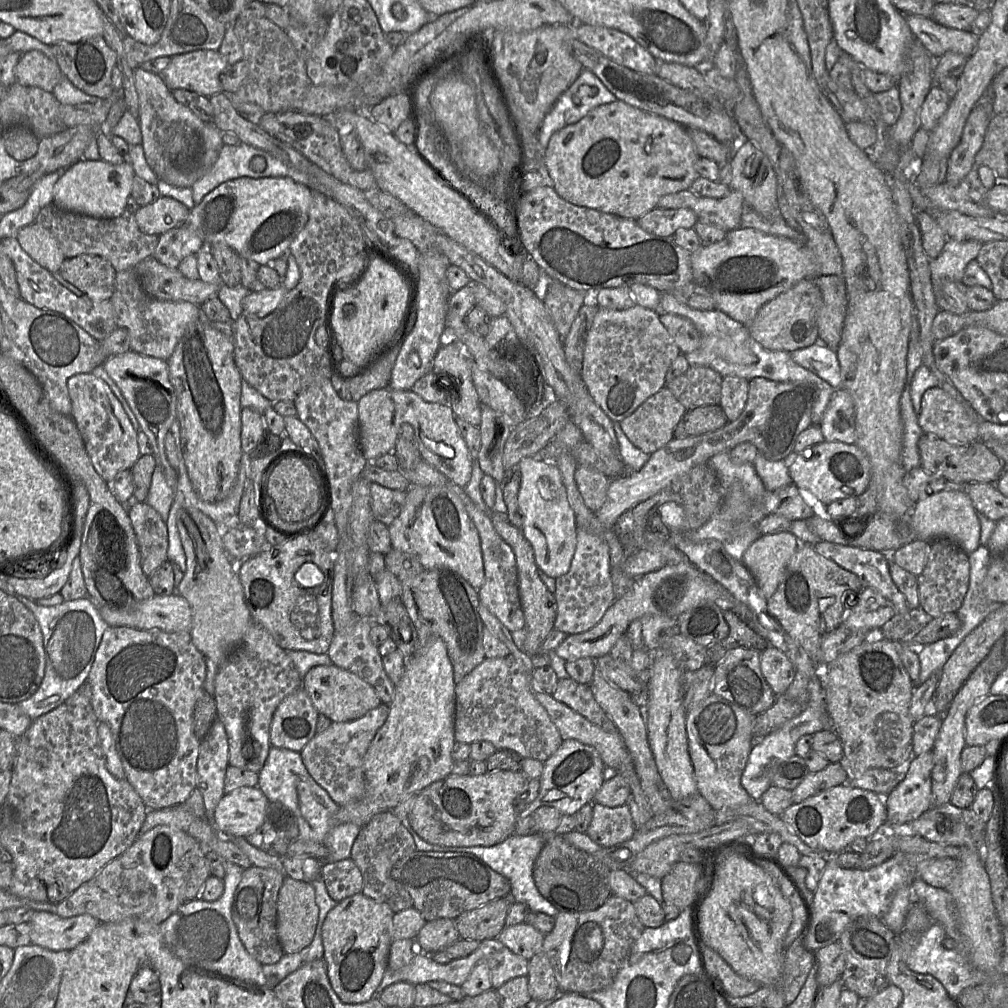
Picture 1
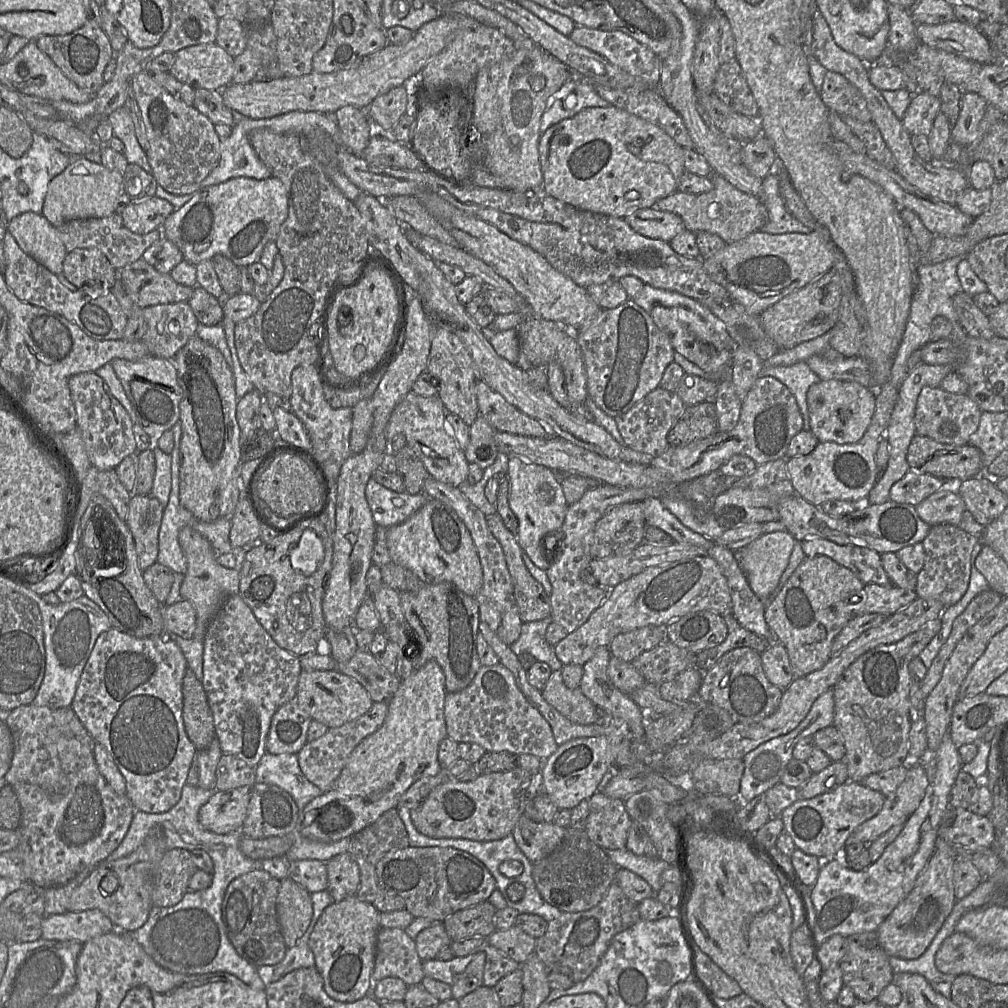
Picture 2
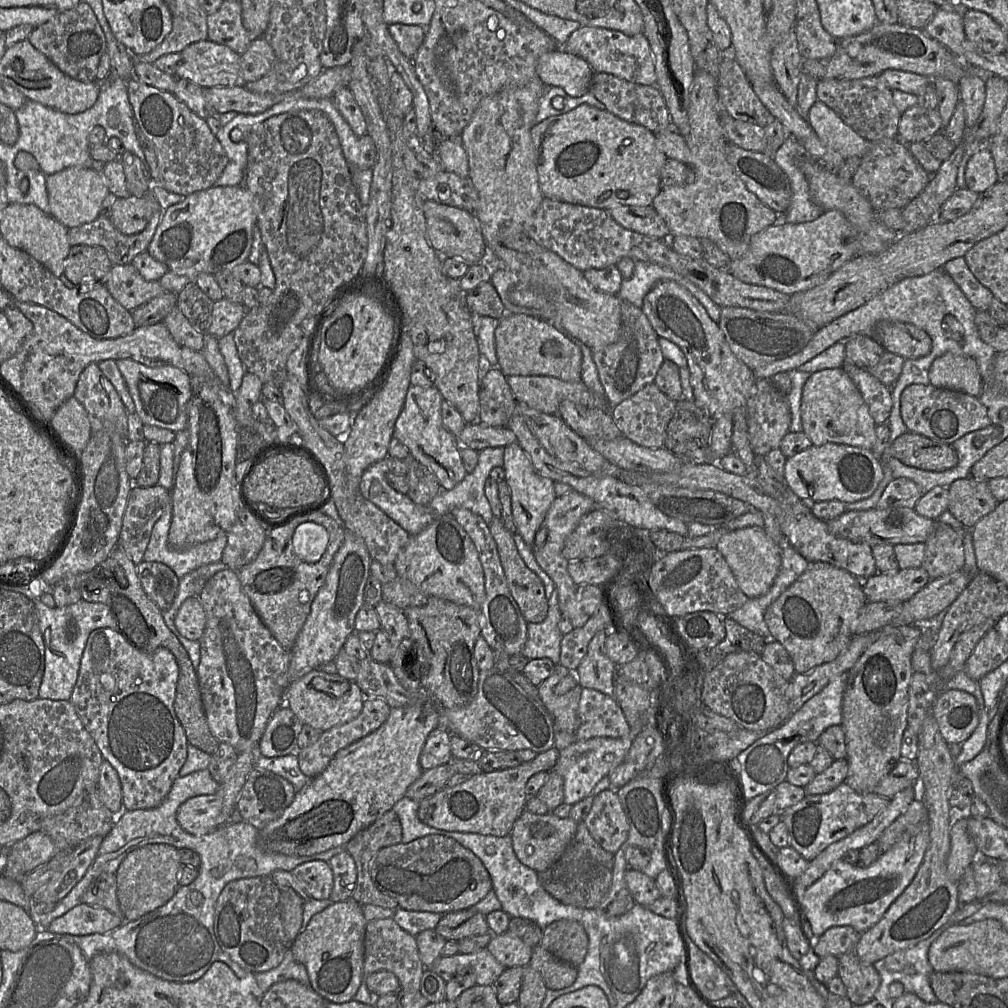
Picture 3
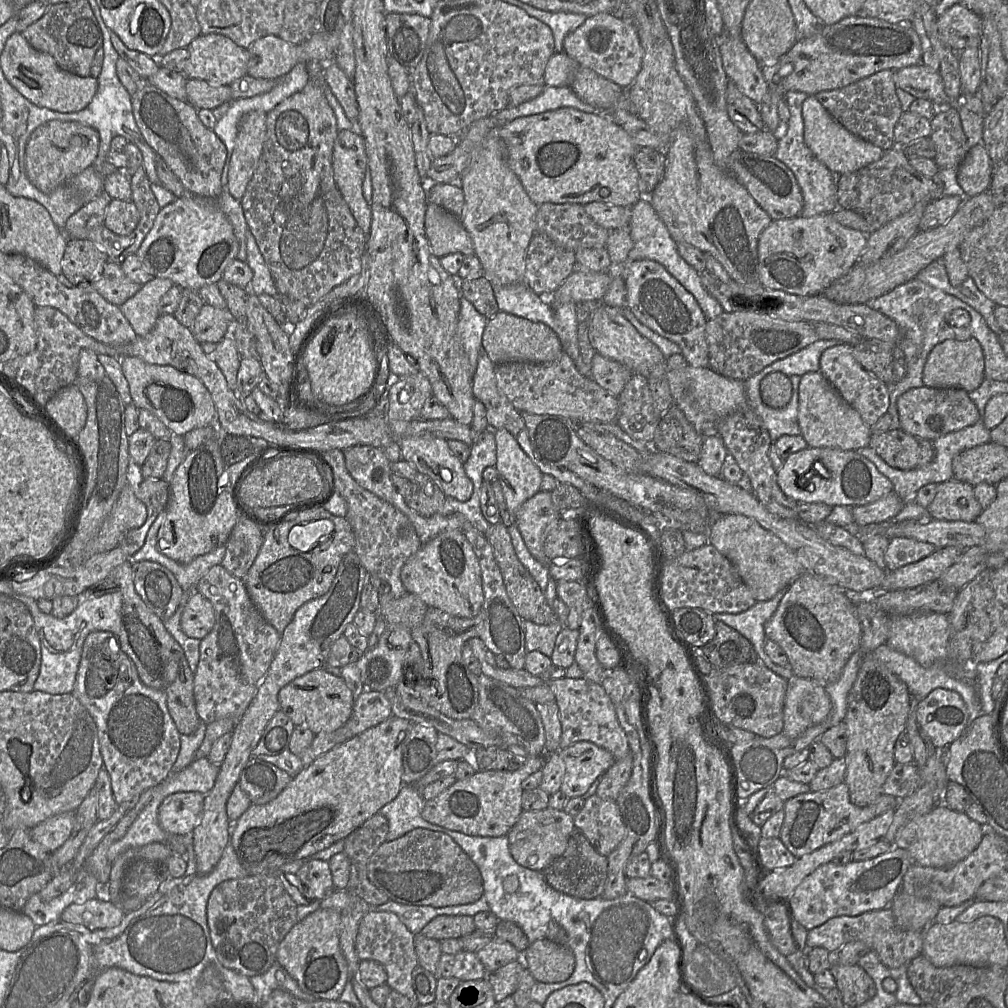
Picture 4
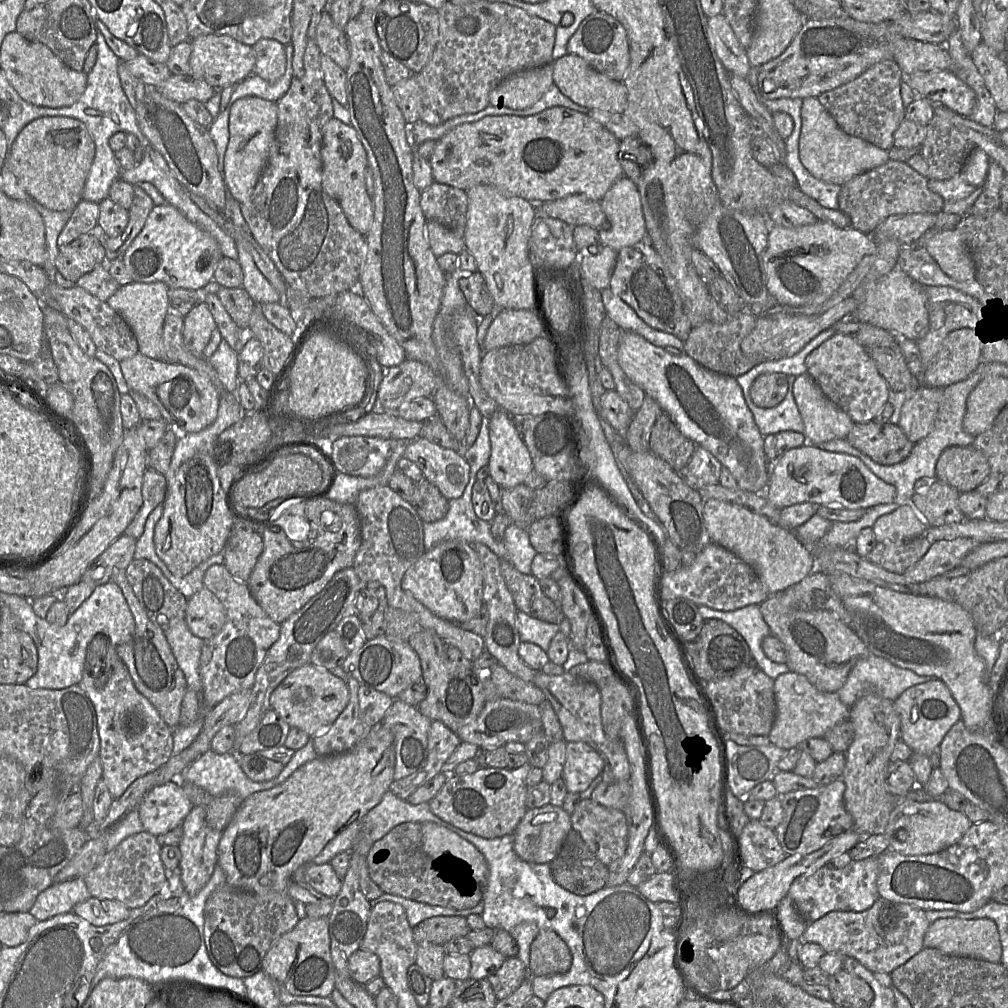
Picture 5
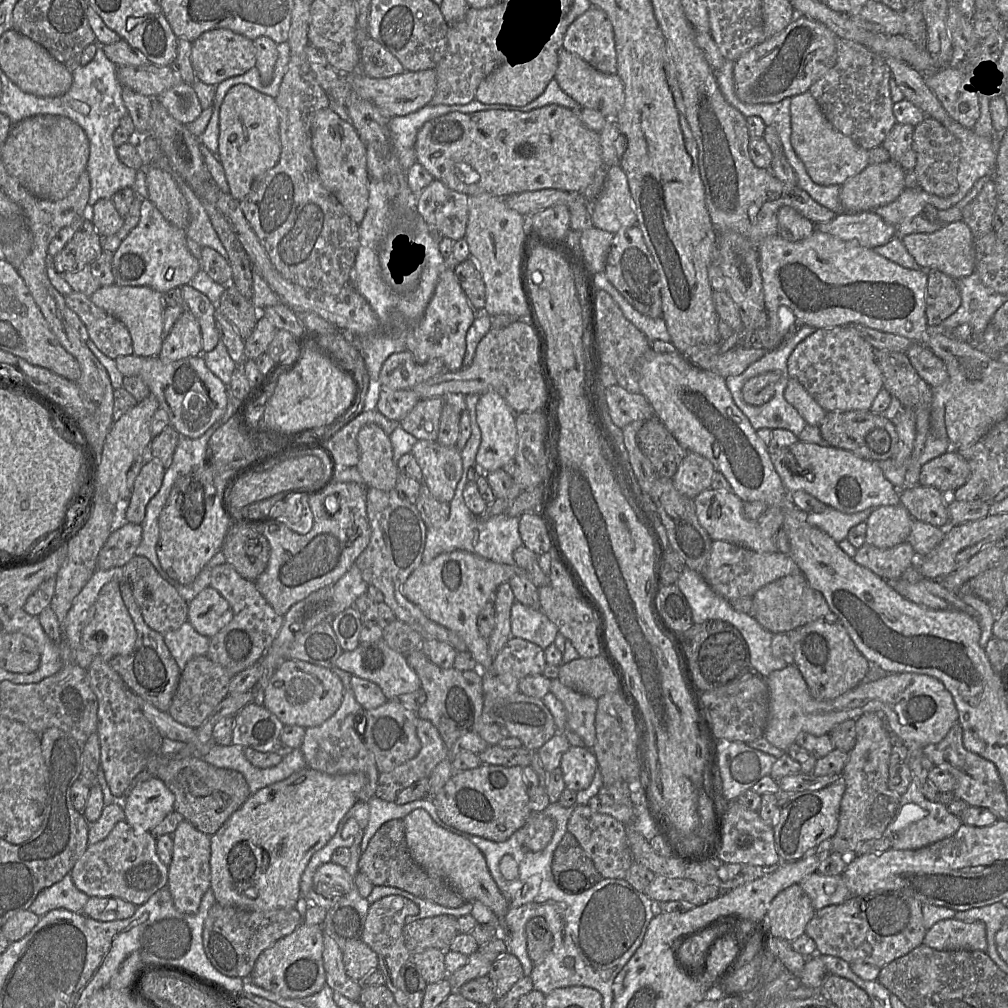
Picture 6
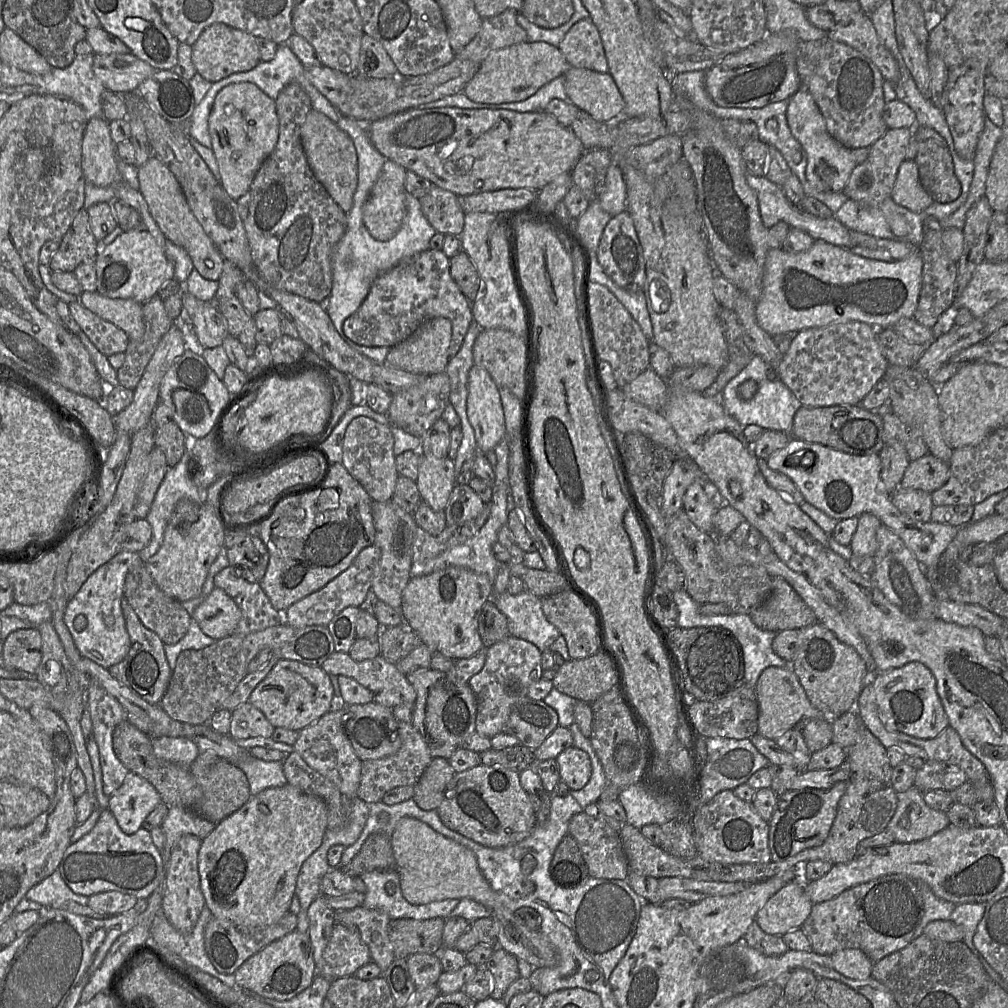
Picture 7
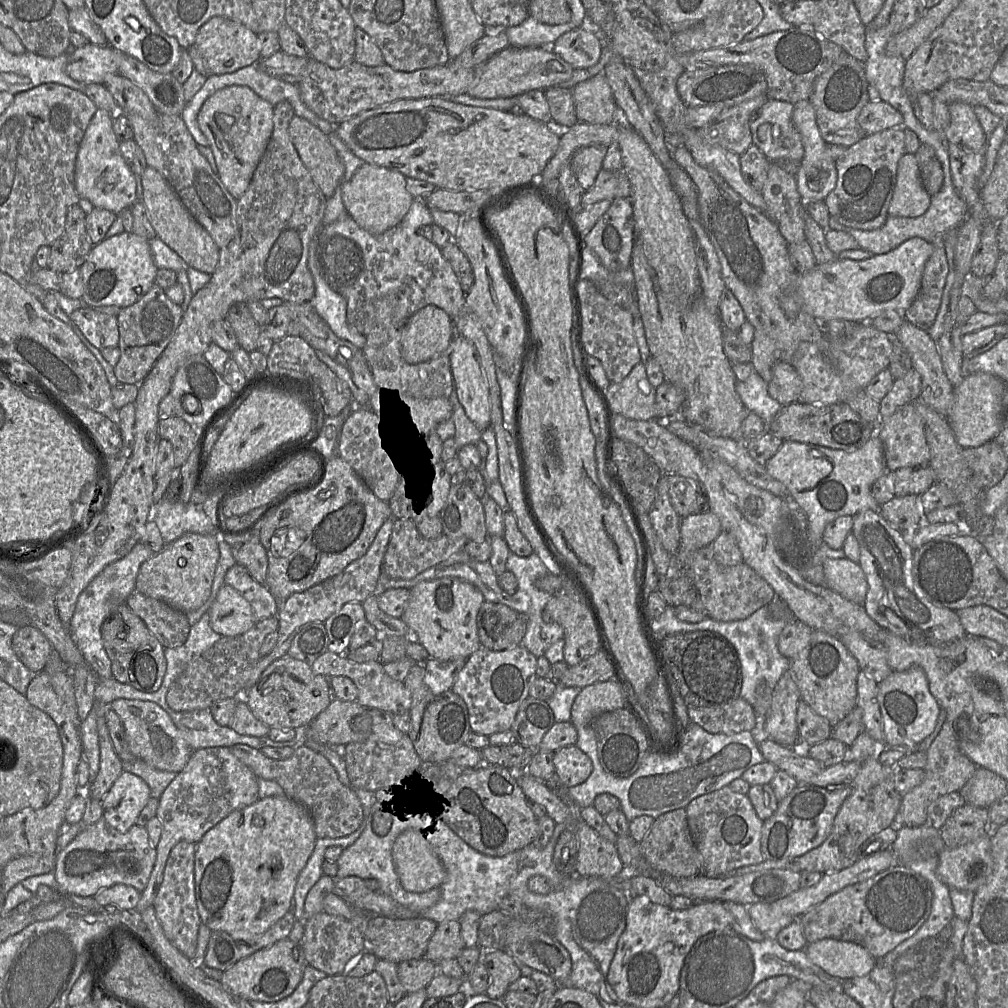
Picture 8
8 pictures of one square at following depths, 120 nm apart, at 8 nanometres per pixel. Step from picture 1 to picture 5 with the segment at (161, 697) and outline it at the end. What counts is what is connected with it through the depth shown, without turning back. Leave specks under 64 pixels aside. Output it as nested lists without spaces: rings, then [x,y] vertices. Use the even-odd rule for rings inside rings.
[[[98,635],[88,645],[79,685],[94,705],[103,779],[112,798],[118,799],[135,780],[158,769],[171,758],[174,741],[173,729],[165,723],[151,702],[135,688],[116,647],[106,644],[107,639]]]

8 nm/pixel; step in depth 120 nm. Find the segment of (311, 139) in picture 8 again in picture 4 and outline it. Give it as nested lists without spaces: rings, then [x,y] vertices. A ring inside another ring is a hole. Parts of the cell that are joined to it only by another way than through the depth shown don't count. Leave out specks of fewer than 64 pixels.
[[[340,130],[333,148],[333,176],[357,224],[369,234],[372,221],[371,205],[363,195],[363,180],[368,156],[363,136],[357,130]]]

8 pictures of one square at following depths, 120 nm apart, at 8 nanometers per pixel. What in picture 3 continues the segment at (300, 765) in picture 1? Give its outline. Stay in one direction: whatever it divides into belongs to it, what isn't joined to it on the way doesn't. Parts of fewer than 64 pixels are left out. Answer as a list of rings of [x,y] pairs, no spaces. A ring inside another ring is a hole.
[[[296,753],[273,758],[257,754],[255,767],[268,770],[283,777],[293,785],[296,792],[311,781],[311,778],[300,770]]]

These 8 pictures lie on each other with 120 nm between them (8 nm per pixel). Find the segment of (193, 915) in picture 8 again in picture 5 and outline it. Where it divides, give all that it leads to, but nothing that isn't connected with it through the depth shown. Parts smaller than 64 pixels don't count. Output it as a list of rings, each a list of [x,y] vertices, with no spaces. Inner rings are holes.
[[[193,807],[181,824],[183,836],[178,845],[181,857],[179,869],[181,881],[186,892],[196,895],[210,880],[217,865],[217,850],[223,831],[210,827],[206,821],[205,810]]]

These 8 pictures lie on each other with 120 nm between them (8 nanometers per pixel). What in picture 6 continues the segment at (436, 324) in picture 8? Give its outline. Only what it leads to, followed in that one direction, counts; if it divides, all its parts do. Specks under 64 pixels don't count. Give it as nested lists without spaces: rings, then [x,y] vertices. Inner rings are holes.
[[[405,350],[394,353],[382,365],[379,387],[389,390],[411,390],[415,385],[446,372],[443,362],[430,359],[424,364],[417,363],[412,353]]]

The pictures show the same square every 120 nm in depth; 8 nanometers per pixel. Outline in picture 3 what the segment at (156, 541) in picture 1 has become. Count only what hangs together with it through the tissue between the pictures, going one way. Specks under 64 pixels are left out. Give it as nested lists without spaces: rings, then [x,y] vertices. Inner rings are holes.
[[[158,484],[151,487],[134,485],[130,490],[119,545],[135,565],[144,561],[153,526],[170,502],[170,491]]]

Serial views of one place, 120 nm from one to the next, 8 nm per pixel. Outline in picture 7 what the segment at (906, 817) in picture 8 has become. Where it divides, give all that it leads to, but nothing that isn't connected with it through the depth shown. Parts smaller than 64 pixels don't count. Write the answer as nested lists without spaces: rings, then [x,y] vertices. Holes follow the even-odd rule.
[[[927,760],[917,770],[914,786],[922,793],[941,789],[952,791],[968,781],[966,773],[957,765]]]

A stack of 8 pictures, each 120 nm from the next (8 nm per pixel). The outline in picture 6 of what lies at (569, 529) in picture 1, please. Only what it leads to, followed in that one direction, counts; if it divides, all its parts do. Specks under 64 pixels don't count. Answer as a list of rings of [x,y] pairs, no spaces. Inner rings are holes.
[[[494,391],[480,395],[476,405],[476,421],[481,430],[481,443],[475,464],[483,470],[483,474],[502,469],[505,464],[514,460],[518,443],[515,420],[514,412],[501,395]]]

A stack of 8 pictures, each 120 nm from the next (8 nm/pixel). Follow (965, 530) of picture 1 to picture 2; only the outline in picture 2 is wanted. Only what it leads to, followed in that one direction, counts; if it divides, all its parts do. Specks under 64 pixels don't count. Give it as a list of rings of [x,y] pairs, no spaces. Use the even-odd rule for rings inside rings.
[[[944,483],[943,488],[925,498],[915,509],[930,527],[943,523],[958,526],[965,512],[965,504],[955,488],[949,488]]]

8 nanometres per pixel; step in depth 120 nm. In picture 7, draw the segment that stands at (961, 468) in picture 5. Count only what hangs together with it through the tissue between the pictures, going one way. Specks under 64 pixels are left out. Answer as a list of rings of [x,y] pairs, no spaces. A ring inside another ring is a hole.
[[[926,454],[910,461],[904,471],[899,487],[932,493],[942,487],[949,476],[949,462],[945,462],[931,454]]]

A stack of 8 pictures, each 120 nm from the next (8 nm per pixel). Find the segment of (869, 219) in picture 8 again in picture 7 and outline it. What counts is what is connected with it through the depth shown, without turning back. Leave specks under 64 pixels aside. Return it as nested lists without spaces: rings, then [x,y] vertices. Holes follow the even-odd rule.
[[[888,128],[885,134],[869,147],[867,159],[855,166],[842,190],[848,200],[875,206],[891,197],[899,166],[905,160],[910,136],[909,128]]]

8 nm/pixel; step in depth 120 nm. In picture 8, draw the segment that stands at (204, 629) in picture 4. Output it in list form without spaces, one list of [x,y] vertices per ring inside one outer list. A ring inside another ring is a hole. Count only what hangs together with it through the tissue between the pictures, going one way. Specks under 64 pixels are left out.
[[[227,584],[220,587],[208,612],[211,628],[221,636],[244,634],[256,623],[249,602]]]

